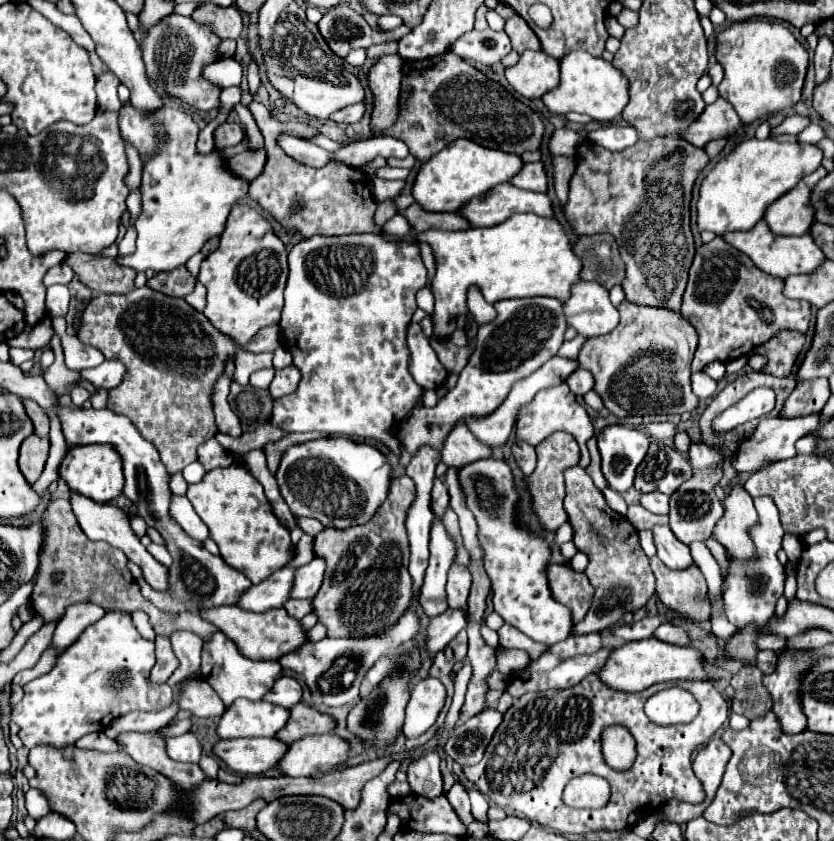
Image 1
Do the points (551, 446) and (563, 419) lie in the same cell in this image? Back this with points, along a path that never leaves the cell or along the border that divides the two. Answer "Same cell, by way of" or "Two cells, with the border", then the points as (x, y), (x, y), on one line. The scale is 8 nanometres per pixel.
Two cells, with the border (537, 447), (546, 437), (551, 436), (556, 431), (565, 431), (572, 434), (580, 446), (581, 455), (578, 464)

